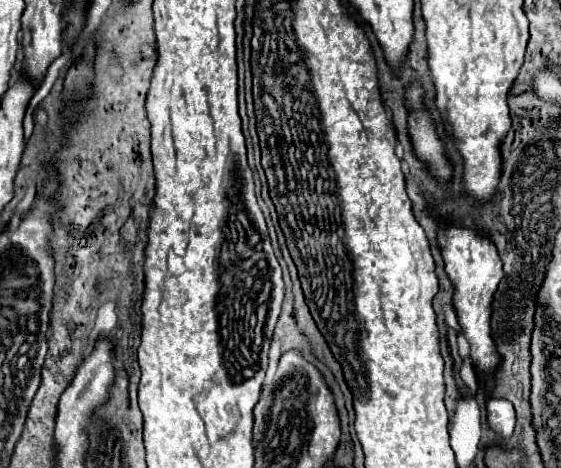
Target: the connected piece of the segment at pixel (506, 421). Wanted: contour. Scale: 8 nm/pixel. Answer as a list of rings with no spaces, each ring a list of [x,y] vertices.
[[[489,397],[489,401],[485,401],[485,407],[487,407],[487,425],[491,427],[491,431],[495,431],[501,439],[509,439],[515,427],[515,409],[511,401],[503,397]]]

